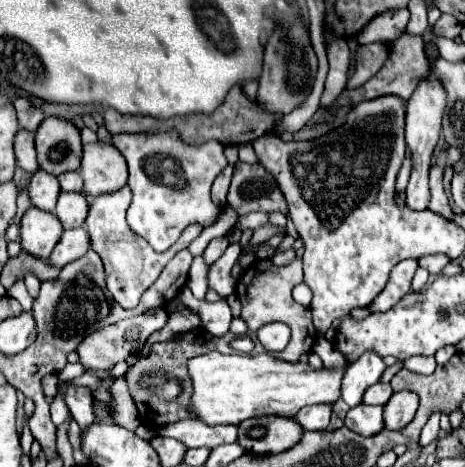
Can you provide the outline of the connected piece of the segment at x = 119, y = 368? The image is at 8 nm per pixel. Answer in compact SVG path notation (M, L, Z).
M126 362L117 363L110 371L97 371L96 374L101 379L114 379L124 375L128 369Z

